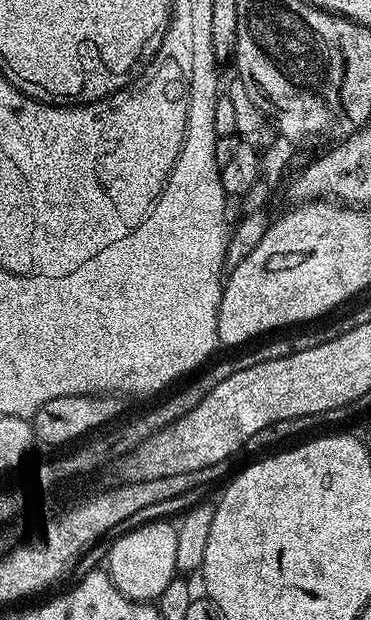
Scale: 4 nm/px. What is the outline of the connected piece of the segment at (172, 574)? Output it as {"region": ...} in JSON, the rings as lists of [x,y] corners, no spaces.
{"region":[[[144,523],[125,535],[120,535],[112,543],[108,551],[108,576],[114,585],[128,599],[137,603],[159,600],[162,589],[170,585],[172,579],[177,578],[178,572],[174,556],[178,550],[176,527],[168,523]]]}

